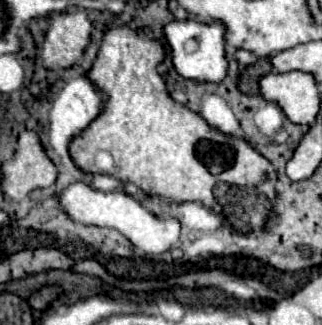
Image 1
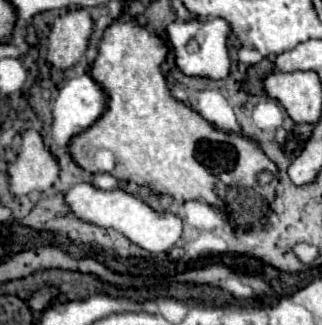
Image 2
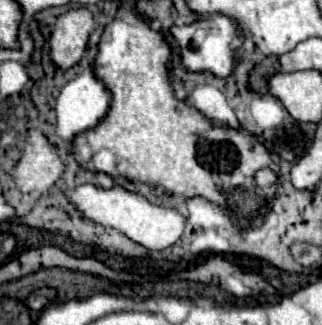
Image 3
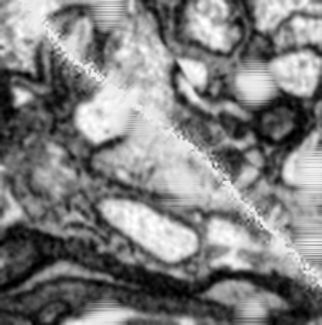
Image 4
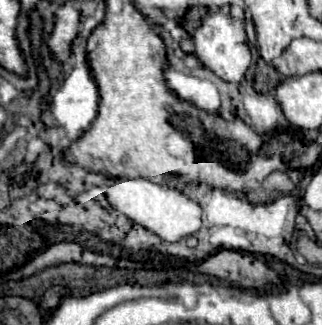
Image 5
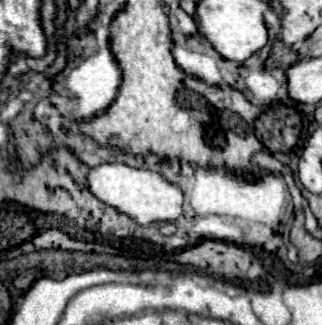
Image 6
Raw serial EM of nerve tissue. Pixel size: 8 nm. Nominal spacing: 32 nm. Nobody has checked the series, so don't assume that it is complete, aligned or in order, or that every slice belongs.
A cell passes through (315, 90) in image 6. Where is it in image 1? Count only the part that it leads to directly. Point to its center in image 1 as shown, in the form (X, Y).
(297, 94)

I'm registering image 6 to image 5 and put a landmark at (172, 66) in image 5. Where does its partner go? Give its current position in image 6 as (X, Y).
(176, 46)

